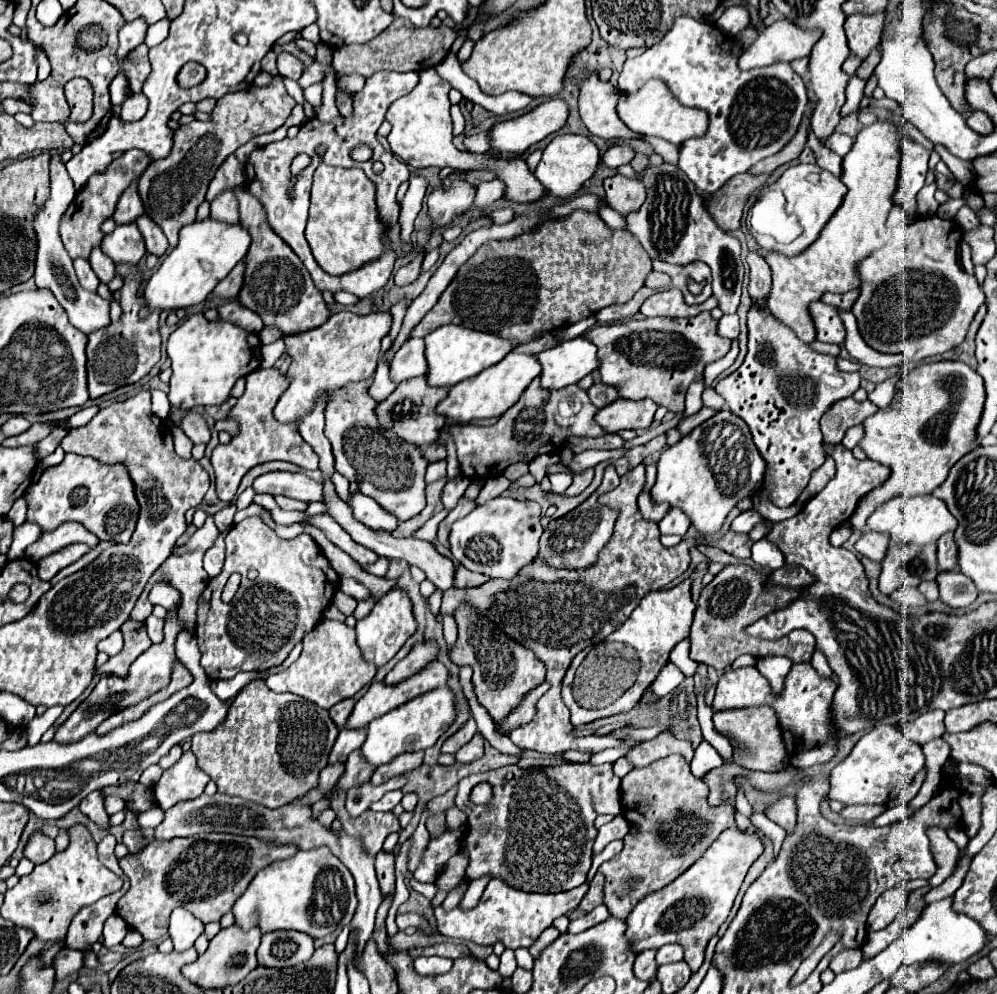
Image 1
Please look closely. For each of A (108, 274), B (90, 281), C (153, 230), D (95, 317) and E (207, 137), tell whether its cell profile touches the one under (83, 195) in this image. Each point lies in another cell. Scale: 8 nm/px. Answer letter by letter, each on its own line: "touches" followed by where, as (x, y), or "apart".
A: touches (92, 250)
B: touches (81, 257)
C: apart
D: touches (58, 229)
E: touches (144, 171)

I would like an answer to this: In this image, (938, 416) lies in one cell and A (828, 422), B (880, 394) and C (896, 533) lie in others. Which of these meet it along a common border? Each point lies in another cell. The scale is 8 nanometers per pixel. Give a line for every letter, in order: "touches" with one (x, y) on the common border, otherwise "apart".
A: touches (870, 415)
B: touches (894, 396)
C: touches (890, 499)

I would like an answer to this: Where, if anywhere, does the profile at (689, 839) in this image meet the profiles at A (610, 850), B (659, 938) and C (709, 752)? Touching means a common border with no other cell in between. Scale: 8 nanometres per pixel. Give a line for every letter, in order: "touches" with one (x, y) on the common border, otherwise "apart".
A: touches (613, 855)
B: touches (682, 872)
C: touches (692, 772)

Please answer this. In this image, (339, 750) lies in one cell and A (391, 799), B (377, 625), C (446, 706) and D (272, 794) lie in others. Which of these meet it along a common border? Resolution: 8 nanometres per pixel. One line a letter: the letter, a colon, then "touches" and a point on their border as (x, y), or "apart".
A: apart
B: apart
C: touches (364, 739)
D: touches (331, 748)

